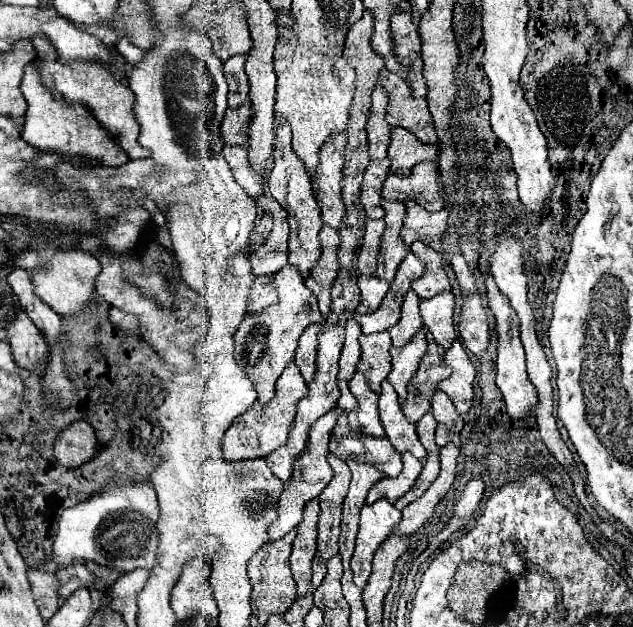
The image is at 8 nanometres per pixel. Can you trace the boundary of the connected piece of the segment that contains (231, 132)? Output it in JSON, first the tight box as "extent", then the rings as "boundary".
{"extent":[222,101,252,145],"boundary":[[[246,101],[238,109],[228,109],[222,121],[222,139],[226,145],[244,145],[248,141],[248,131],[252,123],[252,103]]]}

